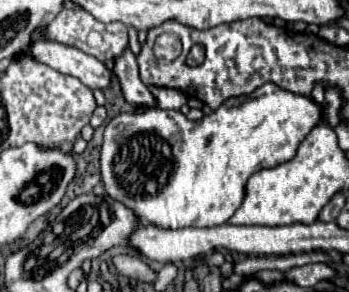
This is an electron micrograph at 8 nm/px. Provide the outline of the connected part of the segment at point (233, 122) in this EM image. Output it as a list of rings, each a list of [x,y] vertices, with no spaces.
[[[271,82],[257,88],[251,96],[225,100],[221,108],[197,122],[191,122],[179,110],[161,108],[119,114],[105,126],[101,148],[103,186],[113,200],[129,206],[129,210],[133,210],[141,222],[171,230],[185,226],[219,226],[225,224],[241,206],[247,178],[257,170],[273,168],[291,160],[299,144],[319,120],[321,106],[317,106],[311,98],[291,94]]]

